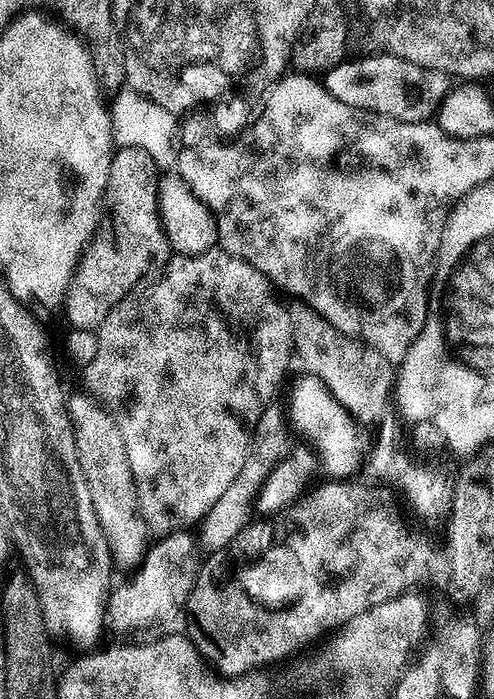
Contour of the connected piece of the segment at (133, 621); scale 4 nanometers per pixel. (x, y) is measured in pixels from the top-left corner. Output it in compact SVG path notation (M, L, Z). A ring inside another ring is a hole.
M181 530L159 537L145 552L144 561L134 574L137 577L130 584L117 583L111 589L106 613L111 627L113 624L120 632L132 632L154 620L164 624L167 620L174 619L179 612L183 613L188 596L196 585L196 552L198 553L198 544L191 531Z

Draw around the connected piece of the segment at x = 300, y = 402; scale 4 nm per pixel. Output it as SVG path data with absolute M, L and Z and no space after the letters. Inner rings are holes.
M304 374L292 388L288 396L286 416L291 427L300 436L305 436L307 443L314 449L322 468L325 468L332 478L348 478L353 474L352 467L360 460L360 452L356 449L357 421L337 399L331 387L316 374Z

